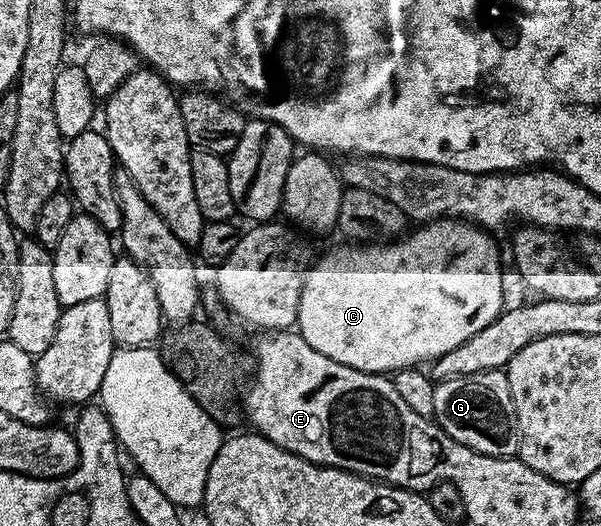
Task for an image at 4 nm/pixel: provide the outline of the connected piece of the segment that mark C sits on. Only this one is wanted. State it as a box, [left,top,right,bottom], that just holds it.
[296,216,505,376]

